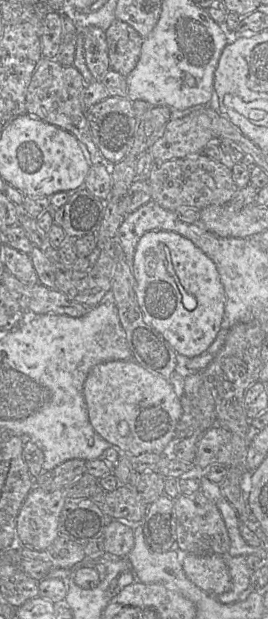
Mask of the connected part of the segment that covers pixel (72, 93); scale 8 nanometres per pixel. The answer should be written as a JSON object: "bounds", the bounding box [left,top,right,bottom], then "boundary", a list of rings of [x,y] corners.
{"bounds":[26,57,114,175],"boundary":[[[42,57],[27,87],[26,110],[29,115],[73,134],[77,138],[84,156],[94,165],[102,163],[112,175],[114,163],[103,157],[100,149],[94,143],[89,129],[87,110],[83,103],[85,86],[83,77],[75,66],[63,66],[56,59]]]}

